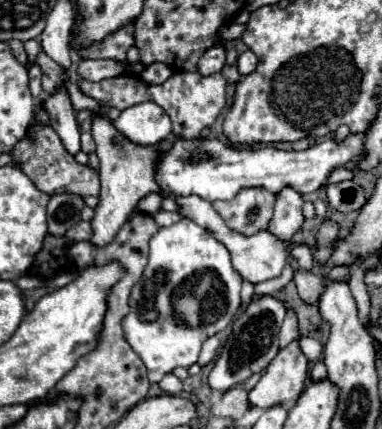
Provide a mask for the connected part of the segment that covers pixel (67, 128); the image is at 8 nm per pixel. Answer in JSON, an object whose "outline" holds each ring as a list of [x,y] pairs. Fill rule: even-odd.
{"outline":[[[58,88],[54,94],[50,94],[42,102],[42,108],[50,116],[50,126],[60,136],[64,148],[70,154],[80,152],[80,128],[76,124],[76,114],[74,114],[70,96],[66,94],[66,90]]]}

